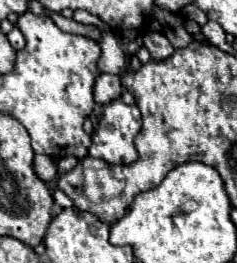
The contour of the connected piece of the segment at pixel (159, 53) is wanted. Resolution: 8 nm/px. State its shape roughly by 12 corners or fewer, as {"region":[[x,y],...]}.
{"region":[[146,32],[144,46],[152,60],[166,60],[174,48],[160,32]]}

